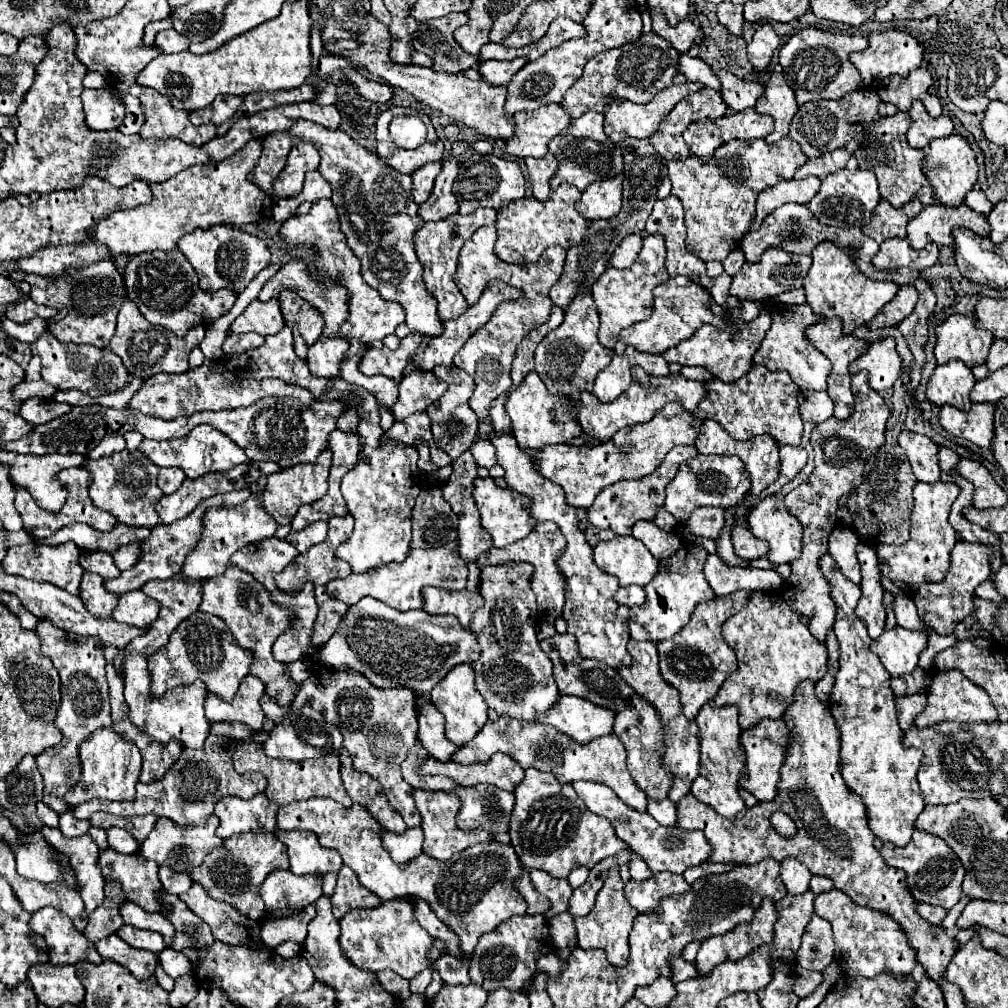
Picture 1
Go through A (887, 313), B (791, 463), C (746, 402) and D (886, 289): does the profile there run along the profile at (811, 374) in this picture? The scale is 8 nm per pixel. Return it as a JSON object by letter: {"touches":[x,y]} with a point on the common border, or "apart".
{"A":"apart","B":"apart","C":{"touches":[778,370]},"D":{"touches":[813,310]}}

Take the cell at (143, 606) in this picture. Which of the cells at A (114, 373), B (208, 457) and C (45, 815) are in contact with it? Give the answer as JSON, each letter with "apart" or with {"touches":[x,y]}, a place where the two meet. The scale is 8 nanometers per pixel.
{"A":"apart","B":"apart","C":"apart"}

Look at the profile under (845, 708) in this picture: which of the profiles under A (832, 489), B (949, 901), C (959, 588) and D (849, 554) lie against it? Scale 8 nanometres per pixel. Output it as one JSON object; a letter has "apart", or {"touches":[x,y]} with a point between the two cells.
{"A":{"touches":[829,587]},"B":{"touches":[899,845]},"C":"apart","D":{"touches":[840,572]}}

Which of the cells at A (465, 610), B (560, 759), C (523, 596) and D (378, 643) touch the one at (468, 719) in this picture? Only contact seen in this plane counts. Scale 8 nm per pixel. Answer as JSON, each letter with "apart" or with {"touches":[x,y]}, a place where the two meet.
{"A":"apart","B":{"touches":[475,735]},"C":{"touches":[476,688]},"D":{"touches":[448,672]}}

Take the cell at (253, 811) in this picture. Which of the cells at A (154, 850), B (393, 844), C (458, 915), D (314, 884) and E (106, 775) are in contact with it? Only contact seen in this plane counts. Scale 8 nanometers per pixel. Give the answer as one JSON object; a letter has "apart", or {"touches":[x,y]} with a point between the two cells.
{"A":{"touches":[218,826]},"B":"apart","C":{"touches":[275,818]},"D":"apart","E":"apart"}

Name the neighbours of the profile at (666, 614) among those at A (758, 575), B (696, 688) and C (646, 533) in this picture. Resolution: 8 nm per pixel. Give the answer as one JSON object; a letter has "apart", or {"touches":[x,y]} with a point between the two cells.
{"A":{"touches":[706,578]},"B":{"touches":[687,621]},"C":{"touches":[672,554]}}

